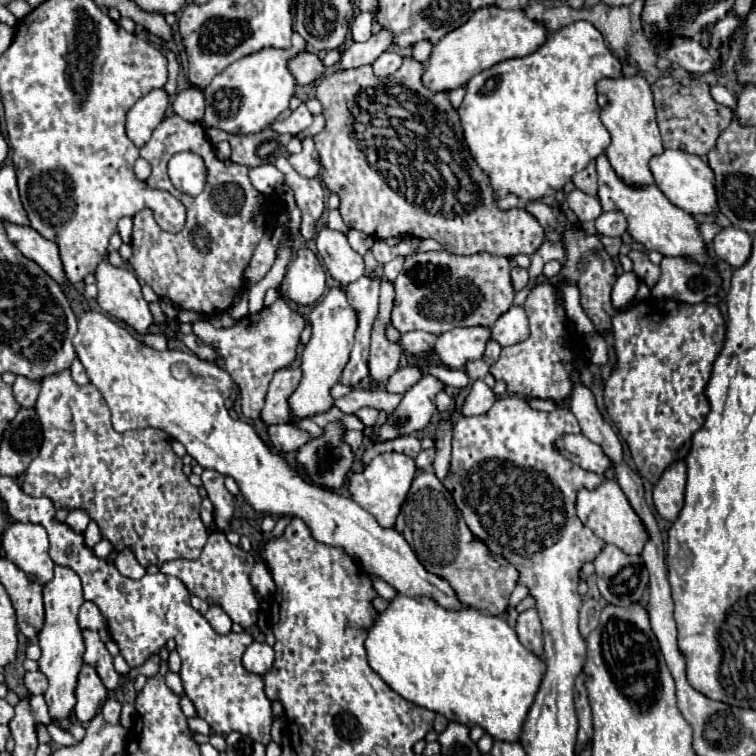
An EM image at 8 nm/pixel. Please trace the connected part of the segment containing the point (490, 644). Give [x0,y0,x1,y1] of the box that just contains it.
[365,594,545,742]

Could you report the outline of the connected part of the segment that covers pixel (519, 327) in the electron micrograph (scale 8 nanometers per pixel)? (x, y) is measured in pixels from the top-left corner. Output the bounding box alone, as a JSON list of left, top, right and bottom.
[491,306,529,346]

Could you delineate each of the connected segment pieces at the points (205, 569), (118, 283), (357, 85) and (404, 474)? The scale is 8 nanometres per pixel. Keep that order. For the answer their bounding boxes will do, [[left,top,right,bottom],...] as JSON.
[[161,530,259,628],[95,260,153,334],[313,58,543,256],[349,452,417,528]]

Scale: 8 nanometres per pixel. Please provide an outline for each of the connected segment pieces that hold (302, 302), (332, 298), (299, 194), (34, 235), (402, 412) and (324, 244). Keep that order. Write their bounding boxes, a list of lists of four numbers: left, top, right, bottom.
[[277,248,325,306],[289,288,357,418],[275,158,325,240],[3,222,65,286],[371,376,443,442],[315,228,365,286]]

